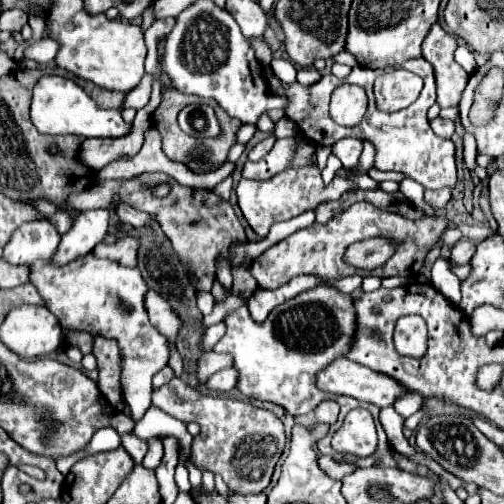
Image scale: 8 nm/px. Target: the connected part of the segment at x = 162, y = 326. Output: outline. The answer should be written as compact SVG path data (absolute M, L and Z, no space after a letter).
M148 291L146 293L146 309L148 309L152 325L168 339L168 347L170 347L168 365L174 369L176 377L180 377L180 373L182 373L182 357L176 351L176 337L178 337L178 333L182 329L180 315L172 309L172 305L168 305L168 299L164 299L158 291Z

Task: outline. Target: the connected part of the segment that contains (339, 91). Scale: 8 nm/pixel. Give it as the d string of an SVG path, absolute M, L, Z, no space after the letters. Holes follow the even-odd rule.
M344 83L344 85L336 87L334 93L332 93L330 117L332 119L336 117L336 121L340 121L346 127L354 127L358 121L362 121L362 117L366 113L366 107L368 107L366 91L362 87L358 87L358 85ZM344 113L352 113L352 115L344 115Z

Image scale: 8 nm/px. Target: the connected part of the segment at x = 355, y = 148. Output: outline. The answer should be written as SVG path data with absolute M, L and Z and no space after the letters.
M344 137L332 147L332 153L342 161L344 167L356 167L362 153L362 141L356 137Z

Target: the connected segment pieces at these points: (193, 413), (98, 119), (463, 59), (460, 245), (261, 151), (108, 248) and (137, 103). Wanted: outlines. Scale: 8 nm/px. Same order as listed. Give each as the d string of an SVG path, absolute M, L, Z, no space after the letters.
M172 379L164 387L154 389L152 405L160 407L168 415L186 424L196 422L200 425L200 433L192 443L190 461L200 471L210 471L214 475L220 475L228 485L230 493L252 495L252 493L262 493L268 487L270 477L274 473L274 465L278 463L284 451L284 439L286 439L284 425L272 411L256 407L248 401L204 395L188 387L180 379Z
M46 75L34 87L32 123L44 135L82 135L82 137L122 137L130 131L118 109L100 109L72 79Z
M466 45L458 46L454 53L454 59L468 74L474 73L478 68L473 53Z
M462 238L451 250L451 259L454 263L468 264L470 263L474 253L476 251L476 245L472 244L469 240Z
M274 135L262 139L262 141L260 141L258 145L254 145L254 149L248 153L248 159L250 159L250 161L260 161L262 157L266 157L266 155L272 151L274 143L276 143L276 137L274 137Z
M130 235L120 237L114 243L100 243L92 251L96 257L112 259L124 267L136 267L136 253L138 253L138 241Z
M144 75L144 79L124 95L122 109L142 109L150 101L150 87L152 87L152 77Z

